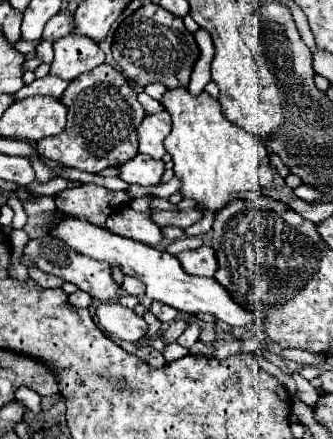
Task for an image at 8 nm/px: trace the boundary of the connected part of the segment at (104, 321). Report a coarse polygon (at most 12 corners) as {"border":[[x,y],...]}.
{"border":[[101,304],[97,320],[103,332],[139,342],[147,324],[121,304]]}

